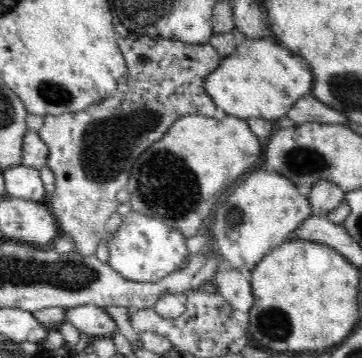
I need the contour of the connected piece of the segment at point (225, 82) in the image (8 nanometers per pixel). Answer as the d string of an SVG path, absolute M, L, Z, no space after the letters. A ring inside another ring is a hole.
M245 39L235 53L223 57L220 67L205 77L205 92L215 102L215 107L225 113L247 120L261 117L267 120L283 120L287 109L299 97L305 97L313 89L313 73L307 69L305 59L293 55L273 39L269 41Z

